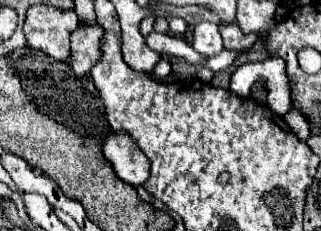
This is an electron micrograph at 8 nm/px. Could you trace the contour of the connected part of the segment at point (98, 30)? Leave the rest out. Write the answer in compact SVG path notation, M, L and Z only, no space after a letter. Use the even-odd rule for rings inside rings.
M80 23L78 29L70 33L72 49L70 49L70 57L66 59L66 63L76 75L80 77L90 75L92 67L102 59L102 49L100 49L102 37L104 37L104 29L100 25Z

